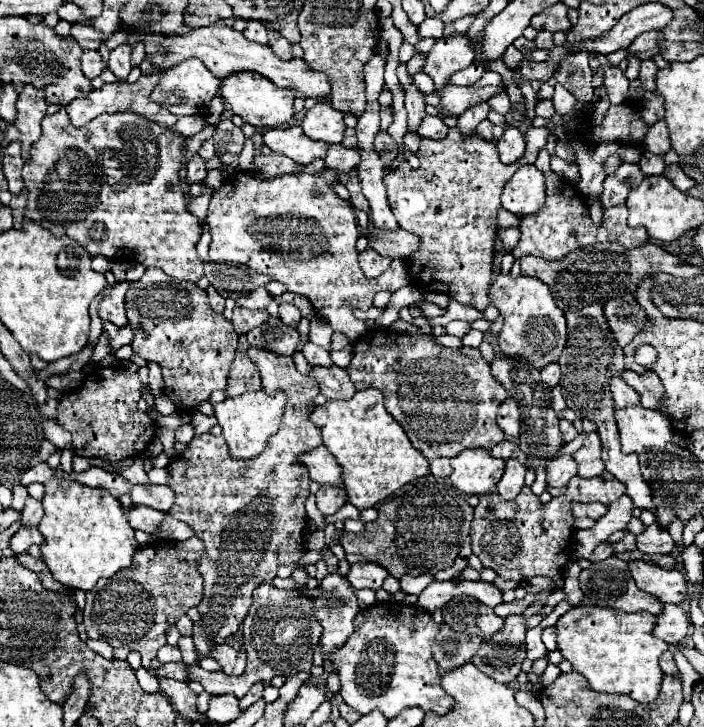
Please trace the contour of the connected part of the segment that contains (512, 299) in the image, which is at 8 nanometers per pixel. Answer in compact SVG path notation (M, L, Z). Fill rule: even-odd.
M497 274L497 280L489 288L489 298L499 308L499 314L505 318L503 330L497 336L499 348L505 356L525 358L537 370L543 370L543 366L559 360L567 342L565 314L555 304L549 288L541 280Z

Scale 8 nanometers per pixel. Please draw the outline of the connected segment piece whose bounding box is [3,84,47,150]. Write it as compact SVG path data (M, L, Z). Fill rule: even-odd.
M25 86L17 98L17 116L15 122L11 122L3 132L3 142L21 142L23 150L29 150L31 144L41 136L41 118L45 116L47 104L43 100L43 94L33 88Z

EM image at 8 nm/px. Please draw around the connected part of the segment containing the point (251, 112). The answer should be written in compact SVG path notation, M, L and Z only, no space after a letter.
M257 72L229 74L225 78L225 82L221 82L219 94L233 114L241 116L243 122L257 126L257 128L279 128L279 126L285 126L293 118L295 92L277 88L273 82L269 82L265 76L261 76Z

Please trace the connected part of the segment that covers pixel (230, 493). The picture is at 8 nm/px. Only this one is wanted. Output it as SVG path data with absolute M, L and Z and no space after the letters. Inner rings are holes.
M249 346L247 354L249 358L253 358L253 364L261 372L263 390L267 394L281 390L287 396L285 412L277 434L273 434L267 440L267 446L259 456L251 460L233 460L229 458L229 448L225 446L225 440L221 436L213 436L207 432L207 434L195 436L187 444L187 450L175 456L167 466L167 472L171 476L167 486L171 486L175 492L175 504L171 506L169 514L189 524L195 536L201 538L205 544L205 554L197 560L197 572L203 576L203 600L197 606L201 620L193 622L193 634L191 634L199 660L205 656L211 656L213 646L227 644L229 638L239 630L243 618L249 612L253 590L261 582L273 580L279 566L297 564L299 558L303 556L301 542L307 532L305 500L309 496L311 478L309 474L305 474L305 466L301 466L297 458L303 452L313 450L317 448L317 444L321 444L321 434L317 426L309 422L309 414L315 408L313 400L319 394L319 384L311 376L303 376L301 372L297 372L291 356L275 354L273 350L255 348L255 346Z

